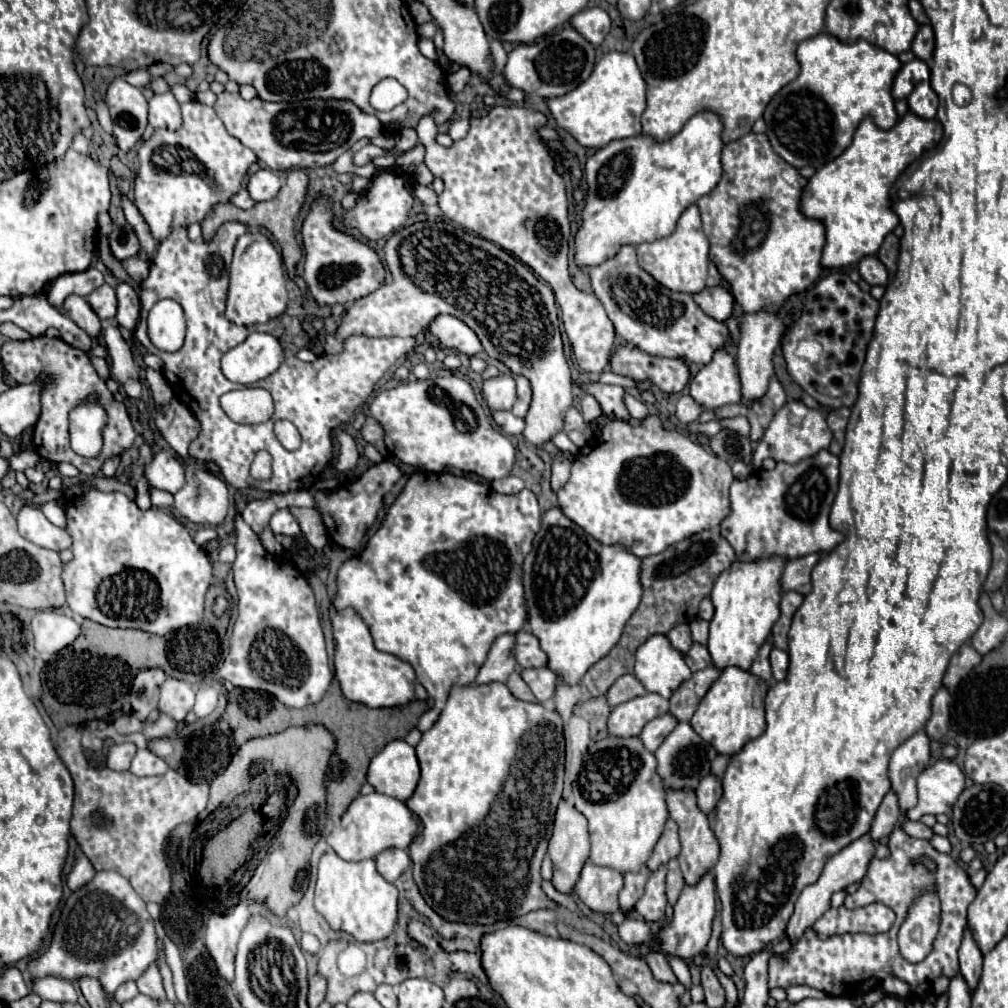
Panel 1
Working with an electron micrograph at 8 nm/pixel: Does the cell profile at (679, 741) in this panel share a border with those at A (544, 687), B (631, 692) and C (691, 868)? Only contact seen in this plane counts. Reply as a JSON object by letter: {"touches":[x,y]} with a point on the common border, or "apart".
{"A":"apart","B":"apart","C":{"touches":[680,790]}}

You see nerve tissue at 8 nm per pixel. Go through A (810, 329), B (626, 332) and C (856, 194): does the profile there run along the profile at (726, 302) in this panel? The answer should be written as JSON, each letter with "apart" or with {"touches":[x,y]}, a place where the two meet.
{"A":"apart","B":{"touches":[704,312]},"C":"apart"}

